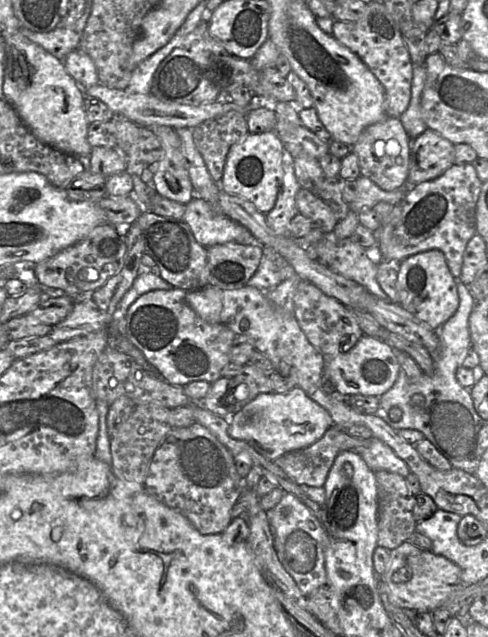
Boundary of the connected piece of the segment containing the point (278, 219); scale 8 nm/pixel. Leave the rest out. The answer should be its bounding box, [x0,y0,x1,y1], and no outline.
[265,152,301,236]

